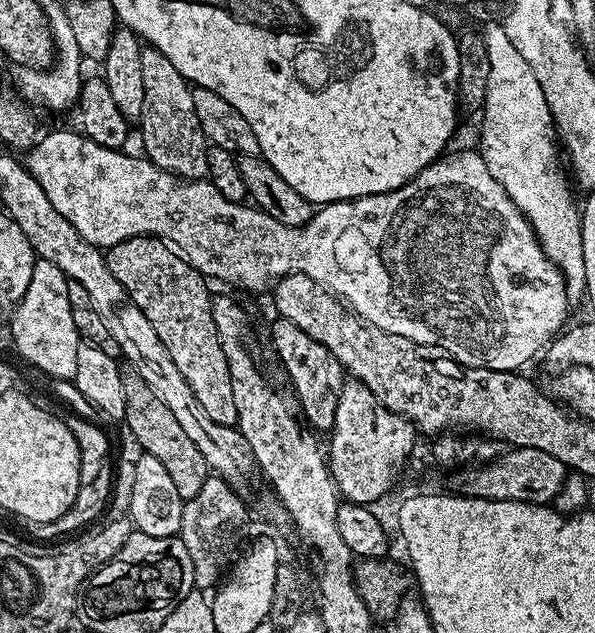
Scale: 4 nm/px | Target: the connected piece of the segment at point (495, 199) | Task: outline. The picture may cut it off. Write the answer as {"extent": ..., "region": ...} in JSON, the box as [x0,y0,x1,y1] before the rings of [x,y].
{"extent":[23,129,571,373],"region":[[[53,129],[46,137],[44,134],[33,148],[24,154],[23,164],[30,175],[43,187],[44,194],[50,199],[55,210],[59,211],[72,227],[75,227],[87,243],[97,246],[102,251],[108,251],[112,245],[118,245],[132,237],[155,237],[172,247],[202,277],[206,279],[218,277],[219,280],[226,281],[237,289],[246,289],[249,293],[261,293],[265,288],[266,292],[281,278],[302,273],[307,279],[315,279],[315,283],[319,283],[326,291],[341,298],[360,320],[377,329],[387,331],[391,335],[403,335],[403,339],[411,339],[415,343],[443,347],[443,351],[450,353],[461,365],[491,371],[512,373],[520,370],[522,368],[520,365],[527,364],[541,348],[542,352],[566,328],[570,320],[568,317],[571,302],[569,293],[565,289],[565,277],[561,269],[545,254],[543,247],[537,241],[537,232],[533,230],[528,219],[521,214],[519,207],[515,207],[507,191],[503,191],[495,175],[487,171],[487,163],[483,163],[480,152],[453,154],[450,152],[448,155],[438,157],[423,171],[419,171],[419,175],[412,177],[403,187],[386,193],[357,197],[354,201],[333,201],[329,205],[320,206],[306,225],[284,225],[279,223],[279,219],[271,219],[271,215],[267,215],[252,204],[223,199],[223,195],[219,195],[219,191],[207,179],[186,181],[174,177],[173,174],[153,164],[144,155],[132,157],[129,151],[108,149],[87,139],[82,133],[69,129]]]}

